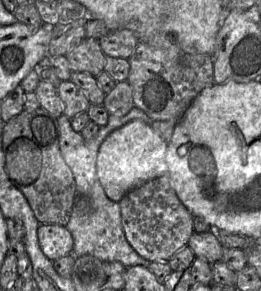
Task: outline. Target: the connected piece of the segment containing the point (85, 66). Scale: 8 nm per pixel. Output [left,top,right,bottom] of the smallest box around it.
[64,37,106,77]

